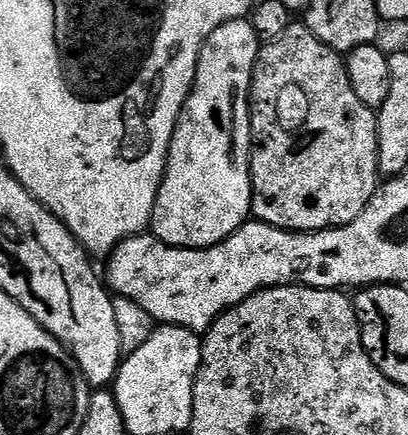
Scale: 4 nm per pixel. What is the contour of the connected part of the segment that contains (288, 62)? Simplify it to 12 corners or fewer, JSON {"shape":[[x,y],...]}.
{"shape":[[310,29],[252,74],[250,211],[326,231],[378,186],[377,112]]}

